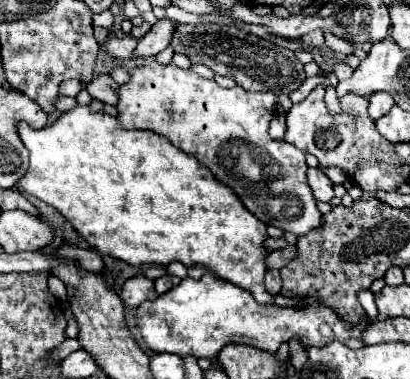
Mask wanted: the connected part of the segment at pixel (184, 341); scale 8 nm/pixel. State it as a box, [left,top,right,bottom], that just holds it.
[135,275,369,359]

